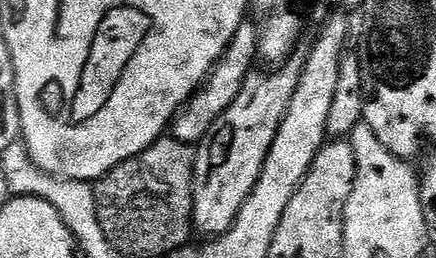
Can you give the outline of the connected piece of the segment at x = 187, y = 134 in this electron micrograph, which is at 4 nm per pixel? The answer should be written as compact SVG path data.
M247 20L240 24L240 28L236 28L236 36L232 36L222 59L210 69L210 75L206 81L198 87L193 98L187 100L178 115L174 117L173 138L191 144L201 142L203 136L208 132L208 128L212 128L212 124L216 124L216 120L220 120L220 116L224 116L224 112L230 107L232 100L236 100L236 96L240 96L240 88L244 88L244 80L250 71L255 69L258 61L258 31L253 21Z

